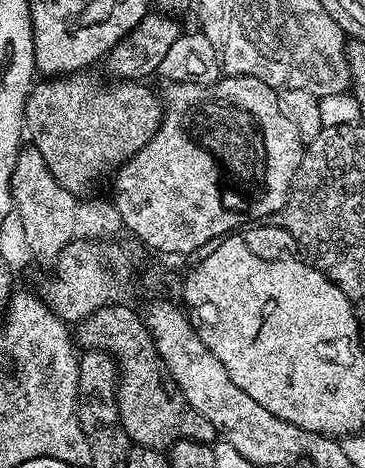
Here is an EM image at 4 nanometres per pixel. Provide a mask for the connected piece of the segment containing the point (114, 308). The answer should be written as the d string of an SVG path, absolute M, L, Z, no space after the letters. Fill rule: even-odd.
M111 305L96 309L76 327L76 343L79 348L91 351L102 351L118 364L118 422L122 432L130 439L131 444L139 447L151 447L165 452L176 441L200 441L213 444L219 438L218 430L212 421L205 419L180 393L176 381L167 373L162 364L160 353L156 349L156 341L152 341L152 333L146 328L146 320L127 305Z

